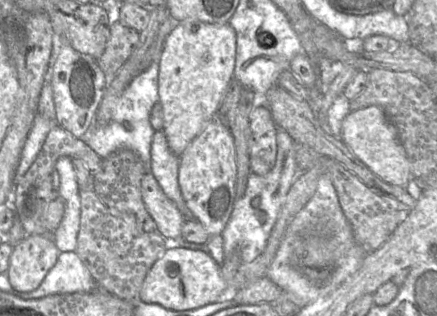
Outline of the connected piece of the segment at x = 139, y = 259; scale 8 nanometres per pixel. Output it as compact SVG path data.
M94 189L80 190L80 199L81 221L75 252L100 287L124 300L139 300L148 271L167 250L167 238L158 229L151 233L140 231L134 214L109 209Z

